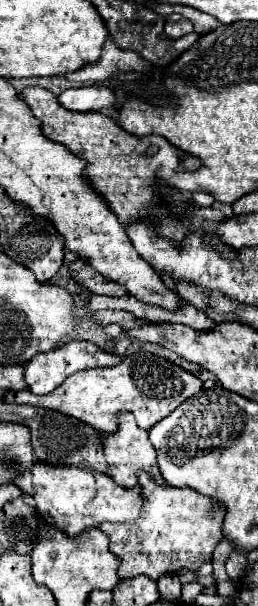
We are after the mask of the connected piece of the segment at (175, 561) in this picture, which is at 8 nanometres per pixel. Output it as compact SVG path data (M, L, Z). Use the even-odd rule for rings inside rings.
M140 474L140 488L144 496L142 516L134 524L110 524L98 526L110 538L110 552L116 554L122 564L118 568L120 578L134 578L146 574L158 580L164 574L176 574L180 568L192 572L212 558L214 548L222 540L222 518L224 512L220 502L212 502L190 488L158 486L150 474Z

